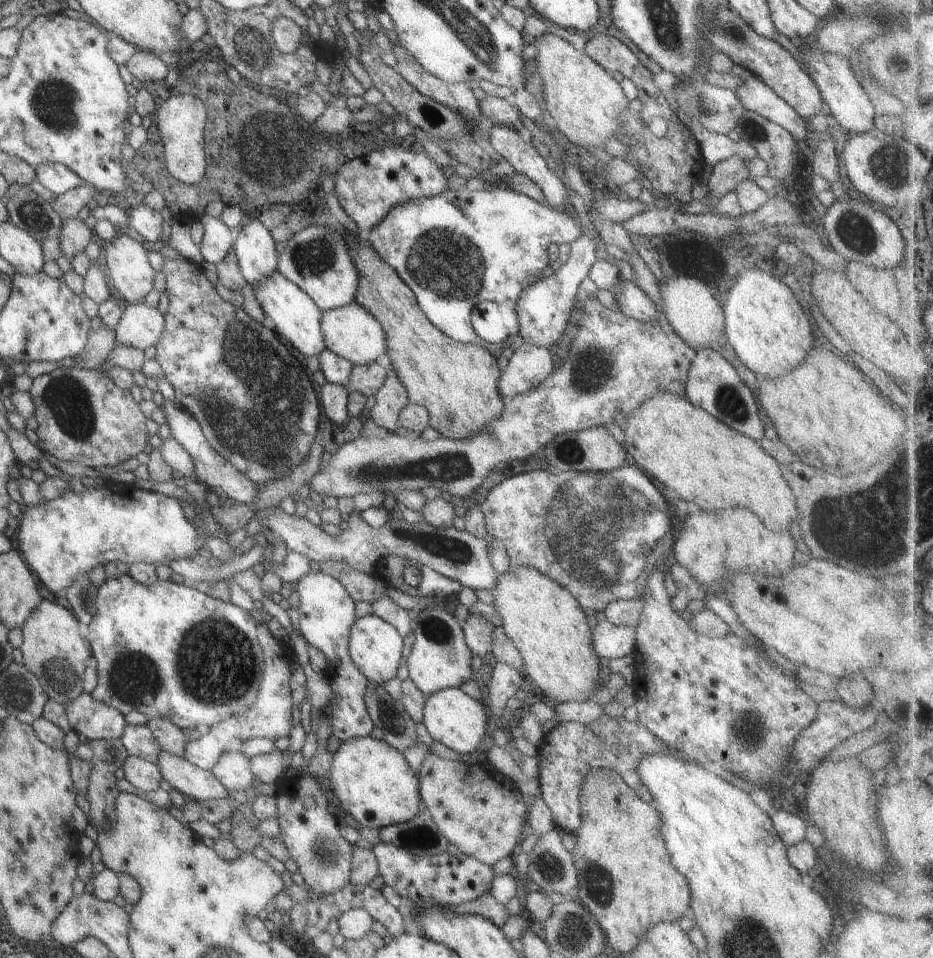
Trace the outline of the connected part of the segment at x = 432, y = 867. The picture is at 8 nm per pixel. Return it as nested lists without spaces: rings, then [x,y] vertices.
[[[379,843],[375,844],[370,852],[376,860],[378,875],[383,879],[383,883],[395,894],[407,898],[412,903],[425,902],[453,907],[481,896],[485,890],[490,890],[491,866],[481,864],[463,854],[451,856],[444,851],[433,856],[413,856],[391,844]]]

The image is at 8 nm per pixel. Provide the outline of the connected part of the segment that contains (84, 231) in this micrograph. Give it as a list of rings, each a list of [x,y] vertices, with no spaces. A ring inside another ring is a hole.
[[[74,217],[62,222],[57,240],[59,240],[59,254],[70,262],[79,252],[84,252],[85,246],[94,238],[92,230],[84,222]]]

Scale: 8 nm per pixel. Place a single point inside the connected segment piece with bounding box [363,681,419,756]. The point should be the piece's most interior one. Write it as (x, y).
(388, 715)

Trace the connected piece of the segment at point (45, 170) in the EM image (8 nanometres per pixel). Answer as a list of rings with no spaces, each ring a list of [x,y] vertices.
[[[58,163],[37,165],[33,185],[39,190],[44,187],[54,195],[63,194],[84,184],[71,170]]]

